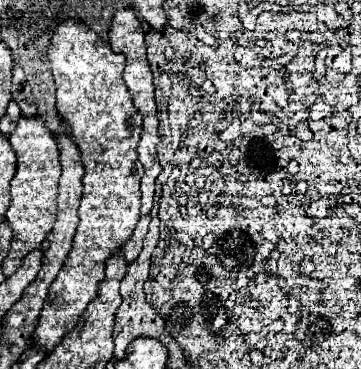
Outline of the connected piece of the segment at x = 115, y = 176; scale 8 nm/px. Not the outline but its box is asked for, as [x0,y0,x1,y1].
[32,18,142,350]

